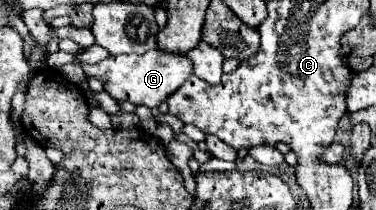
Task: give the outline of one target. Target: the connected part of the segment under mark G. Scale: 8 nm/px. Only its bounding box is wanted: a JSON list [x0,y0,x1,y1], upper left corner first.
[82,50,192,108]

